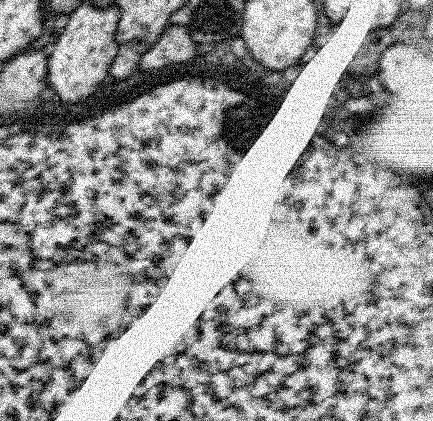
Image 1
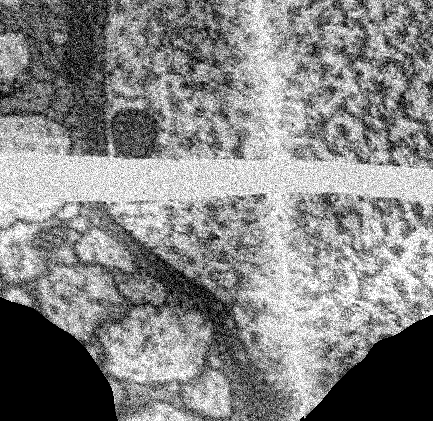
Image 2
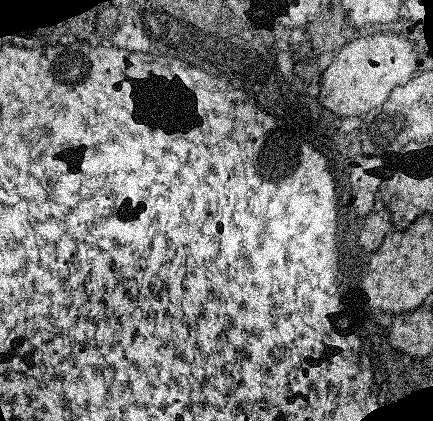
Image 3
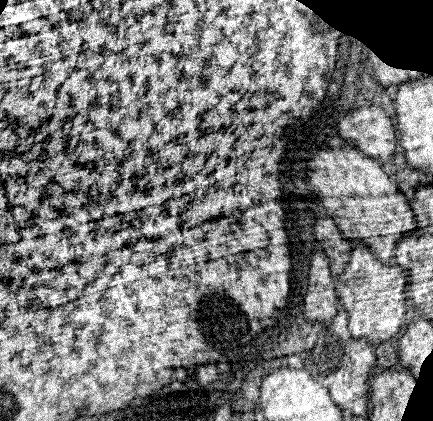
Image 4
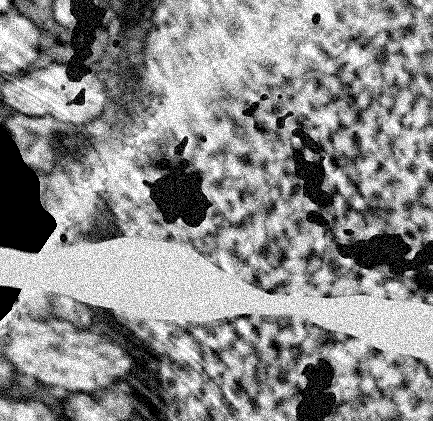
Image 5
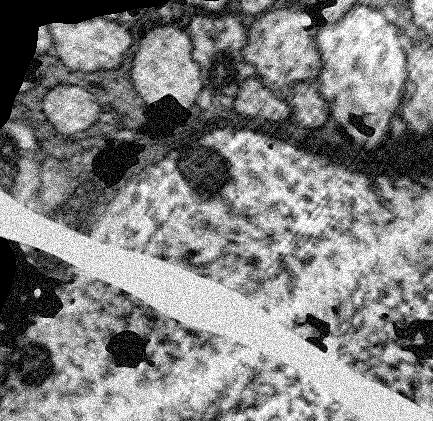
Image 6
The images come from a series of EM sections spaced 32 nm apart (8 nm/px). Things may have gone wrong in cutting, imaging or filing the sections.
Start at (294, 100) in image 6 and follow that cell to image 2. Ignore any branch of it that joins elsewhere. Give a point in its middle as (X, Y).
(138, 288)

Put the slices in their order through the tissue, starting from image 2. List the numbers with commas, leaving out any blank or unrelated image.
2, 5, 6, 3, 1, 4

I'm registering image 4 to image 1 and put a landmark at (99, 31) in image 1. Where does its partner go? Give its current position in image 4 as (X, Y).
(379, 233)

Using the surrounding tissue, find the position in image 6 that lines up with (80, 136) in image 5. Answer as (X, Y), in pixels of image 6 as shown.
(212, 81)

